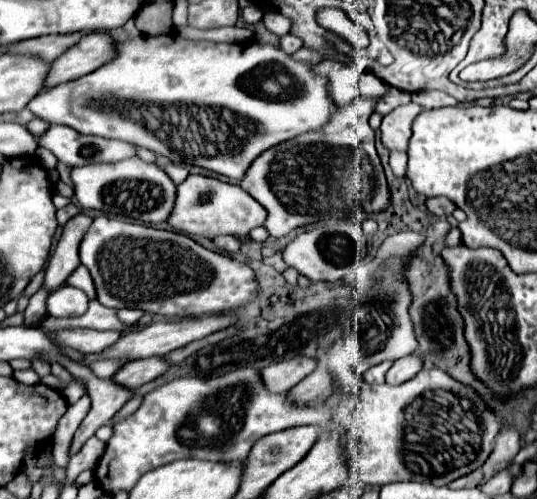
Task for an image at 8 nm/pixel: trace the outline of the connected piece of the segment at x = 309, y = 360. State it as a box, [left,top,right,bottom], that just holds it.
[261,357,317,393]

